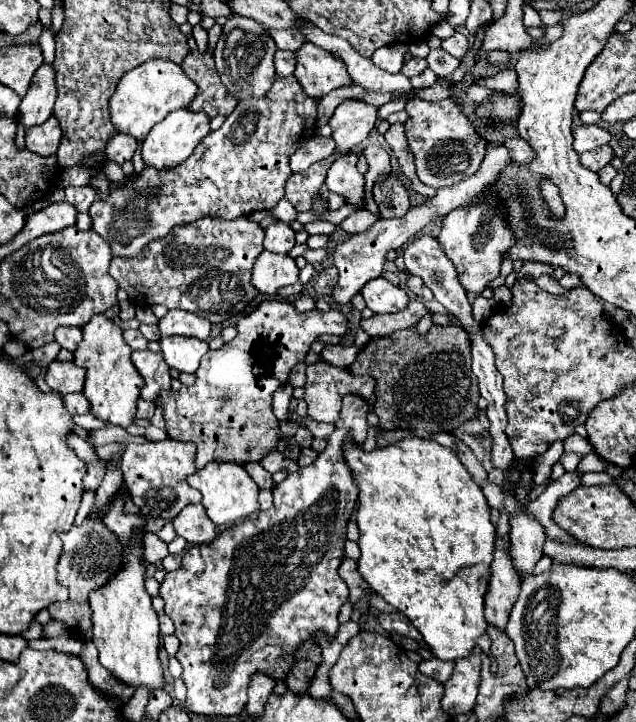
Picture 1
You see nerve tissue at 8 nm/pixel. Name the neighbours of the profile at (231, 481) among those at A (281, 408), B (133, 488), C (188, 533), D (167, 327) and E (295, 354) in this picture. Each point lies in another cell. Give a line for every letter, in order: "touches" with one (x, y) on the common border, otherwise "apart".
A: apart
B: touches (193, 486)
C: touches (208, 516)
D: apart
E: touches (221, 460)

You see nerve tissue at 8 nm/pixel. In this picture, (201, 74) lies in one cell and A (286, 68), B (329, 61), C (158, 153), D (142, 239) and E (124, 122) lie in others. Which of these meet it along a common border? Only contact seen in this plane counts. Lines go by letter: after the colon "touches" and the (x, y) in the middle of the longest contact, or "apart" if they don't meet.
A: apart
B: apart
C: touches (200, 110)
D: touches (232, 109)
E: touches (193, 81)

